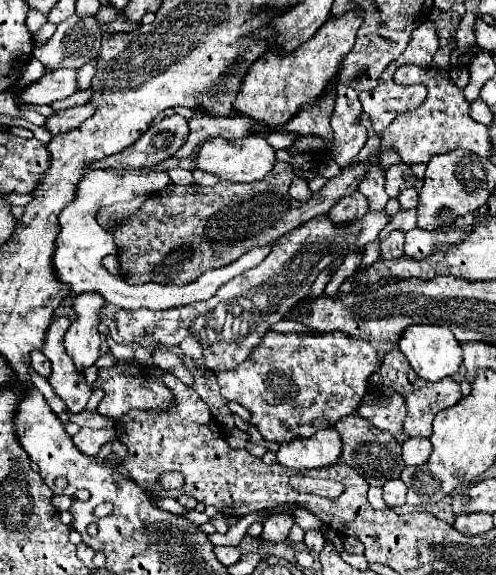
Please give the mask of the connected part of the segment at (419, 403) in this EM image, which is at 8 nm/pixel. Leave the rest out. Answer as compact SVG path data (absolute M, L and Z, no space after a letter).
M394 347L390 353L384 355L382 367L374 375L370 375L370 385L392 387L396 393L400 393L406 399L408 415L404 419L404 433L408 437L430 437L432 435L432 419L436 417L436 413L446 409L446 407L456 405L462 399L460 385L452 377L440 379L438 383L430 383L430 381L414 375L414 369L410 367L408 359L402 355L402 351L398 347Z

